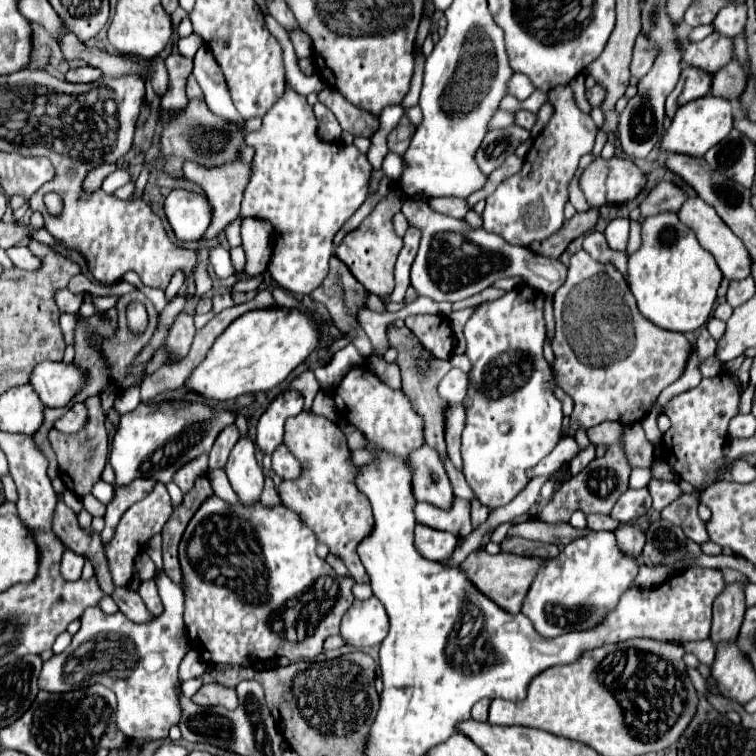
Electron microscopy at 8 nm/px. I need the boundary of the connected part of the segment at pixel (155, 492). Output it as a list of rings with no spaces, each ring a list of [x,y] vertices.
[[[156,483],[156,487],[150,491],[148,497],[134,503],[134,507],[130,507],[122,515],[112,541],[108,545],[104,545],[108,563],[110,563],[110,573],[114,577],[114,585],[118,585],[118,587],[128,585],[128,581],[134,575],[134,559],[136,559],[136,555],[146,547],[146,543],[150,541],[152,535],[162,531],[162,527],[164,527],[164,523],[168,521],[170,515],[172,515],[172,501],[170,501],[170,495],[168,495],[164,483]]]

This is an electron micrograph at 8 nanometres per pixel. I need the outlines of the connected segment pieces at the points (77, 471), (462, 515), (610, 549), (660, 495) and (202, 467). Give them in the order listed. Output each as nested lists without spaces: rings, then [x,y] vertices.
[[[100,395],[90,397],[84,401],[84,405],[88,407],[88,423],[82,431],[78,431],[78,435],[64,435],[56,429],[52,429],[48,433],[50,445],[58,457],[58,467],[60,467],[60,477],[64,481],[64,485],[76,493],[80,499],[86,497],[94,483],[100,479],[100,473],[106,465],[106,455],[108,455],[108,437],[106,437],[106,429],[104,429],[104,413],[102,413],[102,405],[100,405]]]
[[[454,497],[450,509],[440,509],[430,503],[416,503],[414,515],[416,515],[418,523],[440,529],[440,531],[450,531],[458,539],[466,537],[472,531],[470,501],[466,501],[466,499]]]
[[[588,531],[584,537],[568,543],[558,557],[540,567],[524,597],[522,613],[534,623],[542,637],[558,637],[562,633],[596,627],[606,619],[606,611],[614,611],[622,593],[634,587],[638,567],[638,559],[618,549],[612,531]]]
[[[652,479],[648,489],[650,489],[650,495],[654,499],[654,509],[658,509],[658,511],[668,507],[670,503],[674,503],[674,499],[678,499],[682,495],[678,483],[674,483],[674,481],[656,481],[656,479]]]
[[[200,455],[200,459],[188,461],[180,471],[174,475],[174,483],[182,489],[182,493],[188,493],[194,485],[194,479],[208,471],[208,455]]]

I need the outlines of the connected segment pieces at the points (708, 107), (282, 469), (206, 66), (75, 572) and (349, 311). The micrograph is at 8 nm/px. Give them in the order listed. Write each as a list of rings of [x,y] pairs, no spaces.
[[[712,95],[694,99],[686,105],[682,105],[674,119],[670,129],[664,133],[662,141],[660,141],[660,151],[664,153],[682,153],[682,155],[690,155],[690,157],[704,157],[704,153],[718,145],[732,129],[732,103],[726,99],[718,99]]]
[[[278,445],[278,451],[272,455],[272,471],[282,479],[296,479],[300,475],[300,463],[286,449],[286,445]]]
[[[202,45],[194,57],[194,77],[196,77],[198,85],[202,87],[204,101],[208,103],[212,113],[228,119],[234,125],[244,123],[244,119],[240,117],[240,113],[236,111],[236,107],[230,99],[224,75],[206,45]]]
[[[66,549],[64,557],[62,557],[62,565],[60,565],[62,577],[68,581],[78,581],[82,575],[82,567],[84,567],[84,559],[80,555],[72,553],[70,549]]]
[[[336,255],[330,259],[330,273],[324,279],[320,287],[316,287],[310,297],[318,303],[322,303],[330,315],[338,331],[344,335],[358,325],[356,311],[360,305],[364,305],[366,289],[350,275],[350,269],[338,261]]]

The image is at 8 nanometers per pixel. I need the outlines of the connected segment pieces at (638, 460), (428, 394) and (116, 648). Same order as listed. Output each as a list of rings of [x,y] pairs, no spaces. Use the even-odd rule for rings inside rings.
[[[634,423],[634,425],[624,425],[624,435],[620,437],[622,449],[626,453],[626,459],[630,463],[630,467],[642,467],[642,469],[650,469],[652,461],[654,461],[654,445],[646,439],[642,423]]]
[[[390,325],[386,329],[386,337],[388,337],[388,347],[394,347],[398,351],[398,367],[402,371],[402,391],[408,395],[414,411],[418,411],[418,415],[424,419],[424,439],[430,447],[434,447],[440,457],[446,457],[446,443],[444,443],[444,407],[446,401],[438,399],[438,383],[440,379],[450,371],[450,361],[442,361],[432,357],[430,353],[424,351],[422,343],[418,343],[418,339],[414,337],[414,333],[408,327],[394,327]]]
[[[158,571],[156,583],[164,601],[164,613],[150,623],[134,623],[120,611],[114,615],[90,607],[82,615],[82,627],[74,635],[68,649],[44,663],[38,677],[38,687],[50,693],[66,693],[72,689],[100,683],[112,689],[118,697],[116,727],[128,739],[142,739],[146,743],[166,739],[172,725],[178,725],[182,707],[178,707],[178,665],[188,651],[186,627],[182,621],[184,595],[172,579]]]

